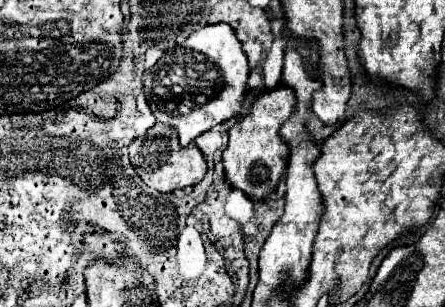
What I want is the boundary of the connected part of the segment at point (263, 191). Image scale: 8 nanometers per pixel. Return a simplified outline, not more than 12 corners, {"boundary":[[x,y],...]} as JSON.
{"boundary":[[289,86],[261,94],[229,128],[225,176],[267,200],[287,168]]}

